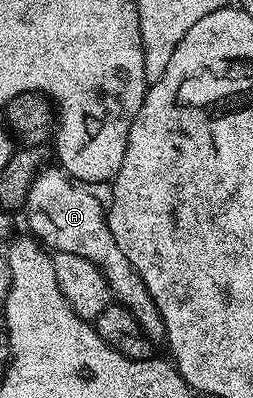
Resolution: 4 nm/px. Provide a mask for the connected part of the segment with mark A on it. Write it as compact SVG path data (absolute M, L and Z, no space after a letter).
M43 167L31 183L28 190L24 214L30 223L29 231L47 249L54 252L80 254L80 258L88 258L104 274L110 287L111 297L123 304L140 322L142 332L150 340L158 342L166 335L164 322L160 318L160 310L156 310L156 302L152 302L152 294L148 294L148 286L136 274L136 270L120 254L120 246L116 246L116 238L112 238L112 230L106 224L107 209L93 196L89 187L75 182L62 171L61 167Z

